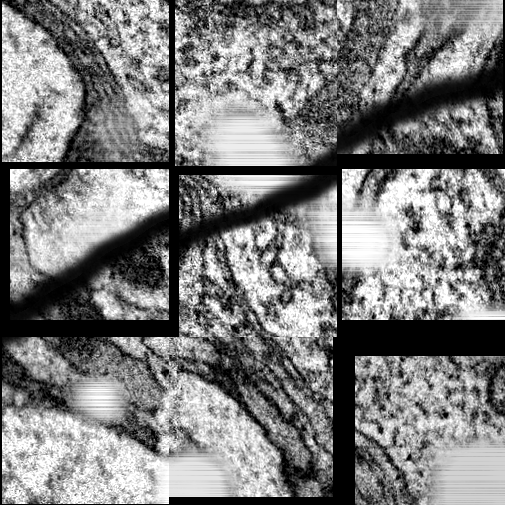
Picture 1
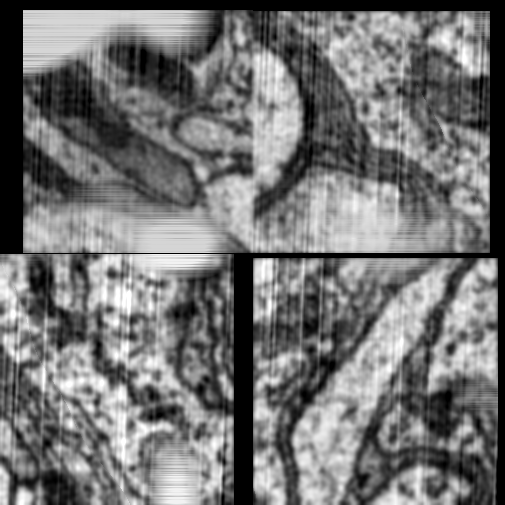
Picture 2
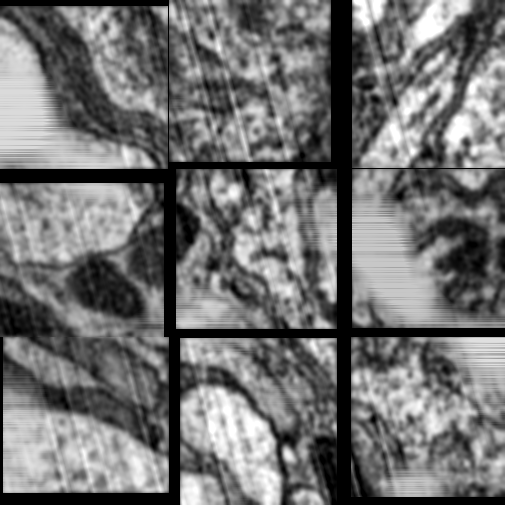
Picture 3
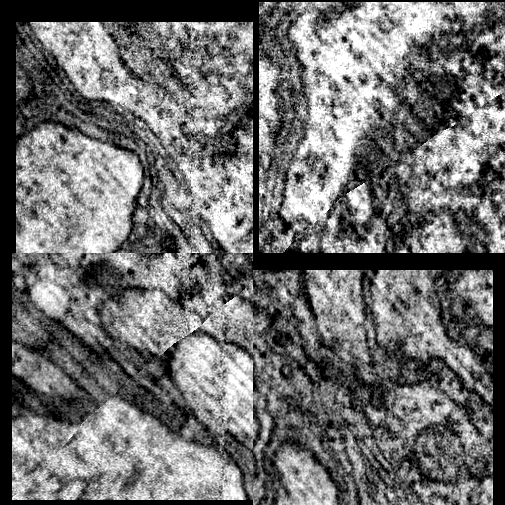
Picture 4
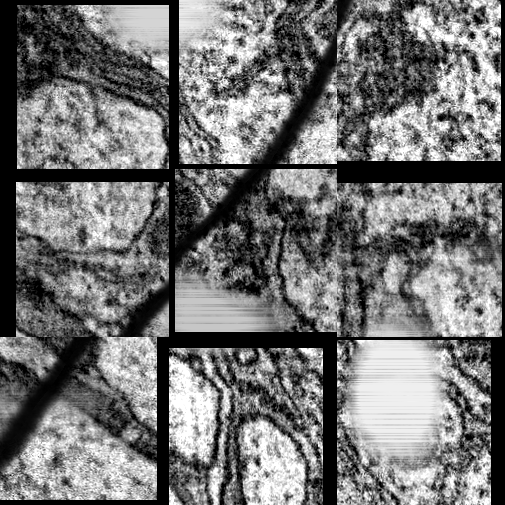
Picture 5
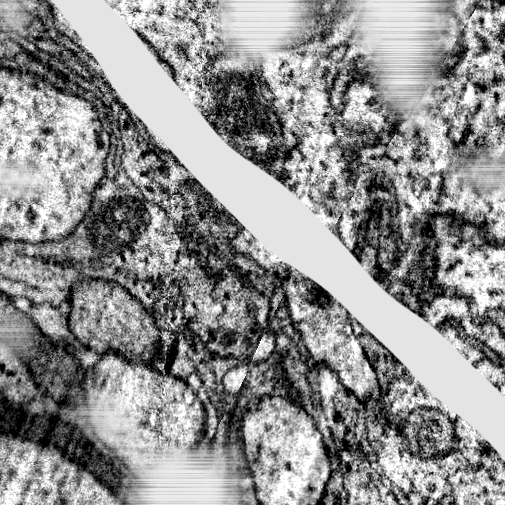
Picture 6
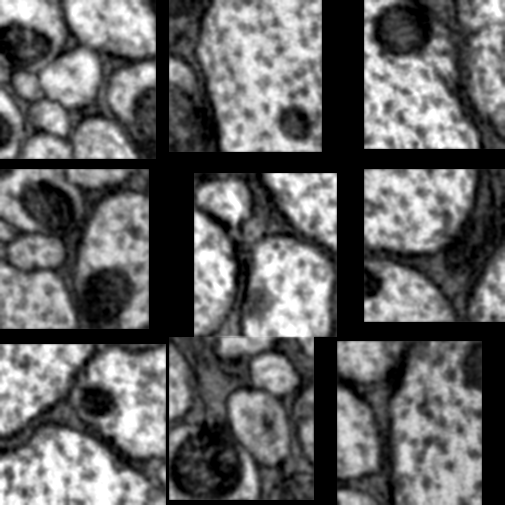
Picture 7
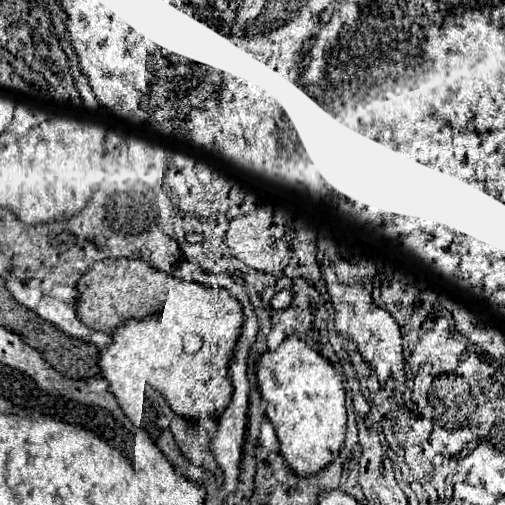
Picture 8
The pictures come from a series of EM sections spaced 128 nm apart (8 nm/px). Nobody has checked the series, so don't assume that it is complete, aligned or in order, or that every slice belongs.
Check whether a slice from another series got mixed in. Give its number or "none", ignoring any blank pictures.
7

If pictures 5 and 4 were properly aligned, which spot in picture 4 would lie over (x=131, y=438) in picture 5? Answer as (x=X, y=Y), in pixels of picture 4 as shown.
(x=188, y=435)

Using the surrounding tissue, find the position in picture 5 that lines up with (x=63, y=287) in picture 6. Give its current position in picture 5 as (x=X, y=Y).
(x=113, y=289)

